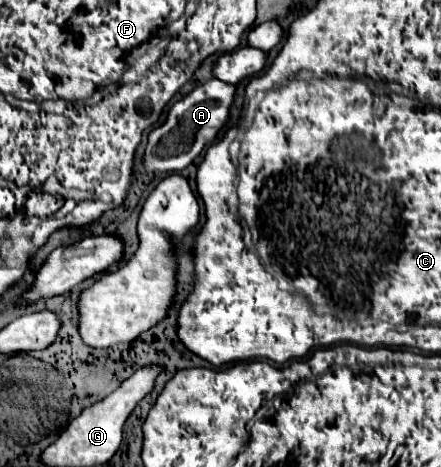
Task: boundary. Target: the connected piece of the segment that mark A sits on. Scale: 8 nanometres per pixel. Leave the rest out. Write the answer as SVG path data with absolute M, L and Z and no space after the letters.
M211 79L199 85L197 89L193 89L185 99L177 101L169 109L165 123L149 133L143 155L143 169L149 175L183 171L209 143L213 143L219 129L227 123L233 95L235 95L235 85L219 83L219 79Z

